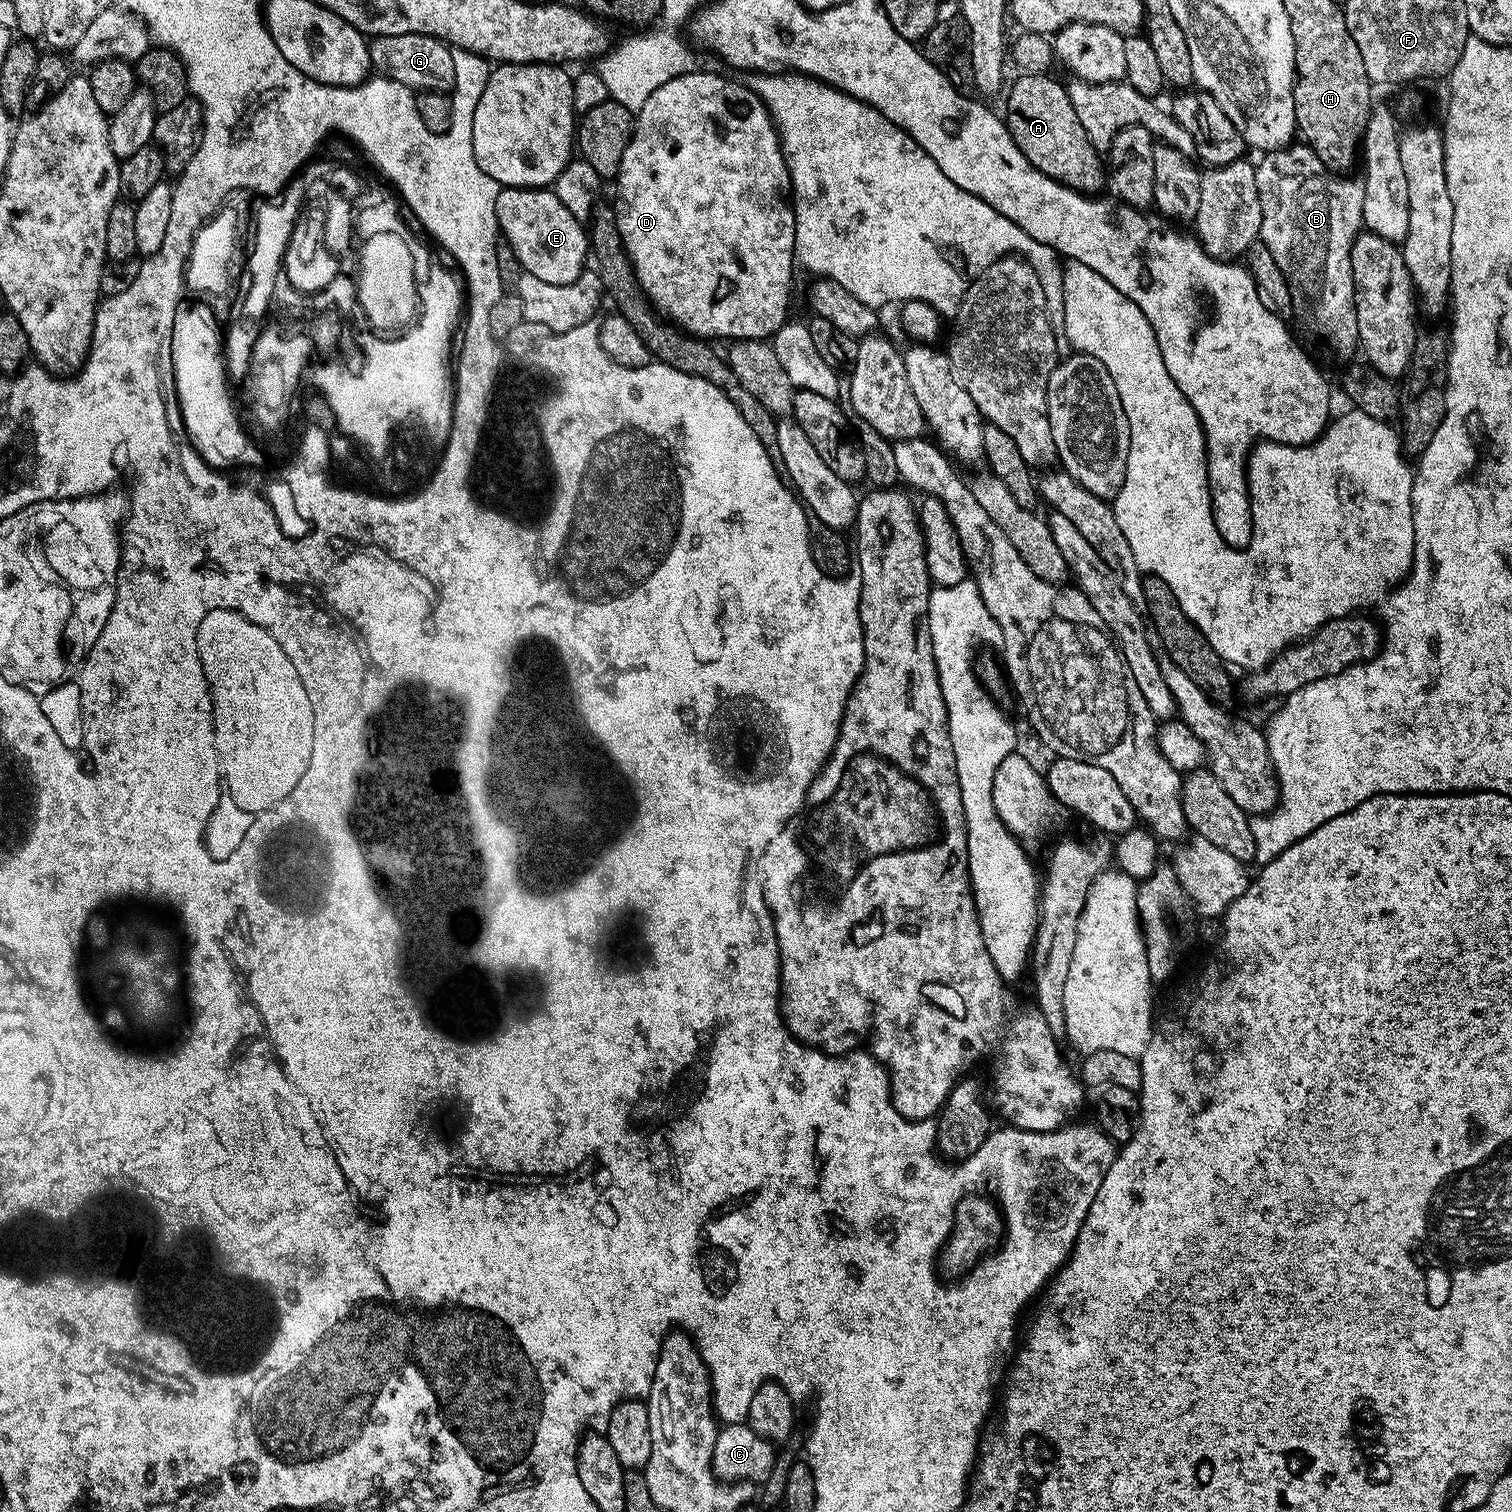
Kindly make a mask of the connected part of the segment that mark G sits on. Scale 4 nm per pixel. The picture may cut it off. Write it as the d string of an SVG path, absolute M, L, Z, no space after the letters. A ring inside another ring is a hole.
M424 32L375 37L368 45L368 53L377 73L402 82L407 88L448 94L456 87L453 49L445 41Z

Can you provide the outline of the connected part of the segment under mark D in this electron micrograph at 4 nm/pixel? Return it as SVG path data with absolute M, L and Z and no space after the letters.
M687 72L678 78L670 78L635 113L632 141L626 146L620 163L620 205L614 208L616 224L621 232L621 242L625 254L632 264L636 283L650 301L652 308L661 317L673 320L677 329L689 336L711 338L725 336L725 341L733 340L768 340L789 319L788 303L792 300L792 268L796 254L796 214L790 199L792 176L784 160L784 150L768 108L747 83L739 84L736 80L727 80L716 72Z

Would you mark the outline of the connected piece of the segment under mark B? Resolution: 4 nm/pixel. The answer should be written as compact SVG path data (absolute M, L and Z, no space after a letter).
M1293 142L1276 152L1266 152L1256 164L1258 198L1262 202L1260 240L1274 254L1278 267L1292 288L1292 310L1316 336L1321 336L1340 356L1357 351L1360 343L1356 317L1354 274L1350 270L1350 250L1364 223L1364 185L1359 179L1332 172L1303 142Z

